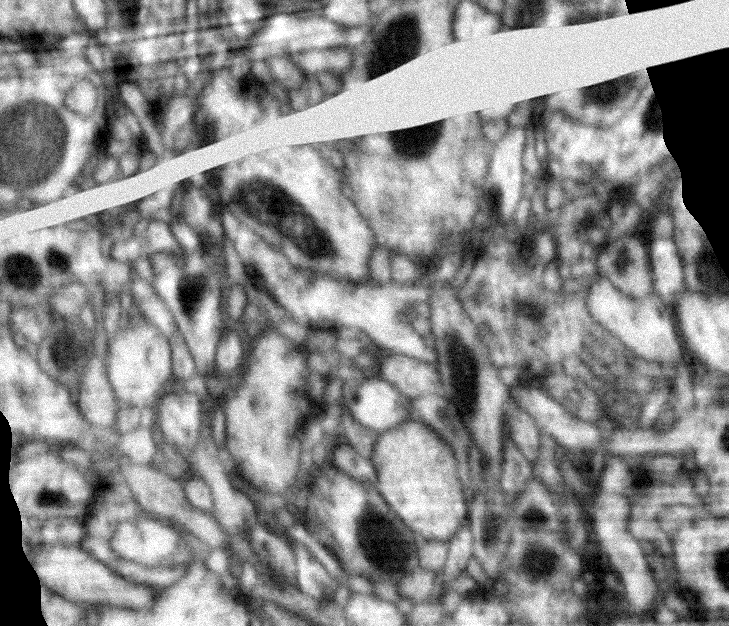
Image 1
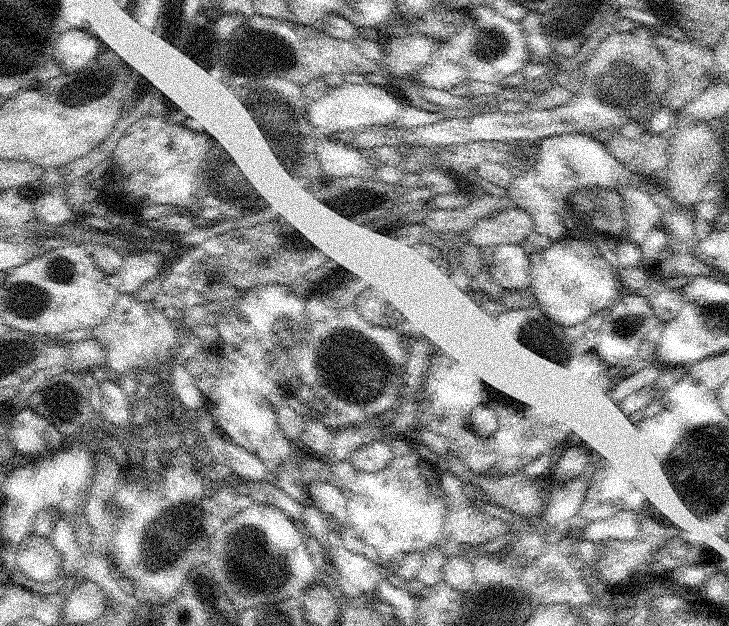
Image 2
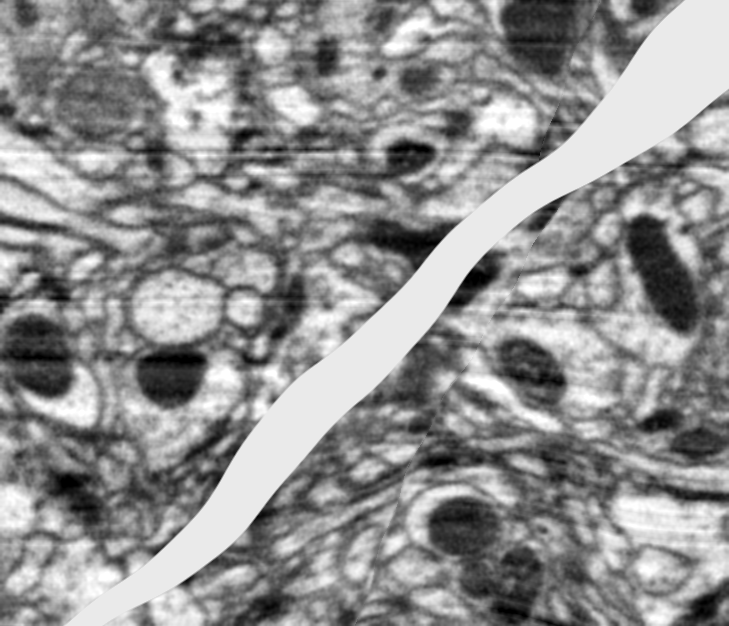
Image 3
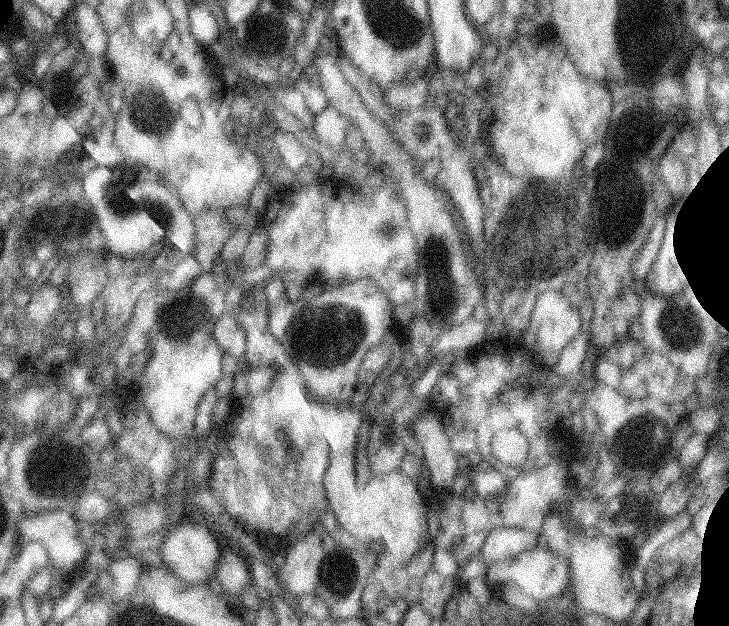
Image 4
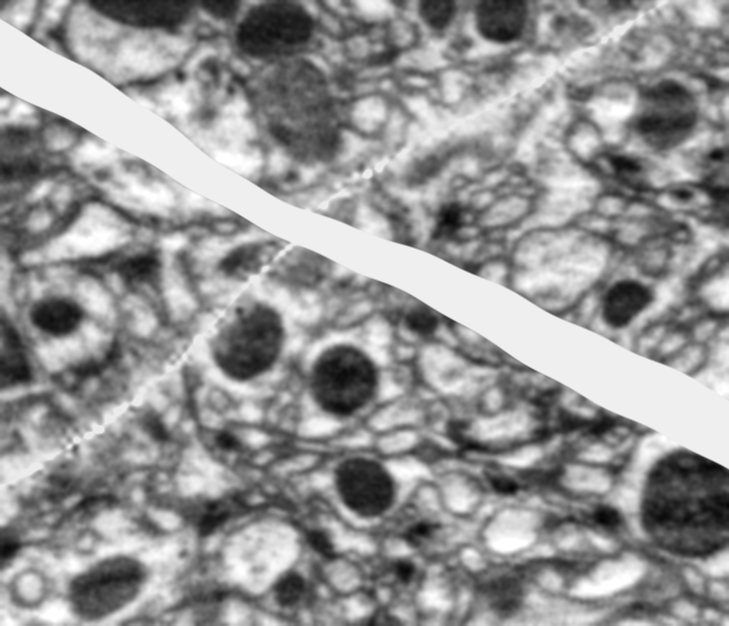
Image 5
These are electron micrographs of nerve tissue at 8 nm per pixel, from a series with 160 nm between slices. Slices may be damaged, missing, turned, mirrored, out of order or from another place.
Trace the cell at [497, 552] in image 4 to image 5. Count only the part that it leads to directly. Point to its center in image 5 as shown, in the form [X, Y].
[583, 142]

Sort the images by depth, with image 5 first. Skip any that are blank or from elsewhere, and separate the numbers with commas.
5, 4, 2, 3, 1

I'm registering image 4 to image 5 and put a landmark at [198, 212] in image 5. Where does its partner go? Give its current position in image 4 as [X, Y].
[486, 142]

